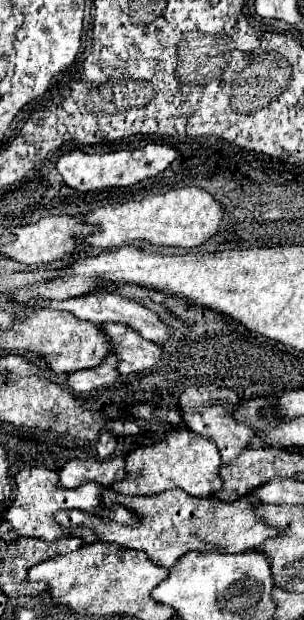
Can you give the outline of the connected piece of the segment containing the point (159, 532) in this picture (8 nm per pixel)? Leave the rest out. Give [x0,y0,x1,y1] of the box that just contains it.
[57,488,287,568]

